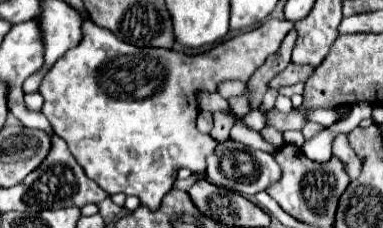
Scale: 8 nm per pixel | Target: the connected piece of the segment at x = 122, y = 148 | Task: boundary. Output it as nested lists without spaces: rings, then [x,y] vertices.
[[[271,18],[255,30],[217,44],[209,52],[187,56],[165,48],[137,48],[133,44],[121,42],[113,32],[93,24],[91,20],[85,20],[81,42],[55,62],[39,86],[39,92],[45,98],[41,112],[51,122],[53,130],[67,142],[71,154],[93,182],[105,188],[105,192],[119,190],[127,196],[139,196],[143,206],[157,210],[161,198],[171,190],[177,170],[189,168],[195,174],[205,172],[205,158],[213,154],[219,144],[215,138],[203,136],[195,126],[199,114],[195,102],[197,92],[215,92],[217,84],[223,80],[247,82],[249,76],[267,60],[267,56],[279,48],[281,40],[291,28],[293,22]]]

